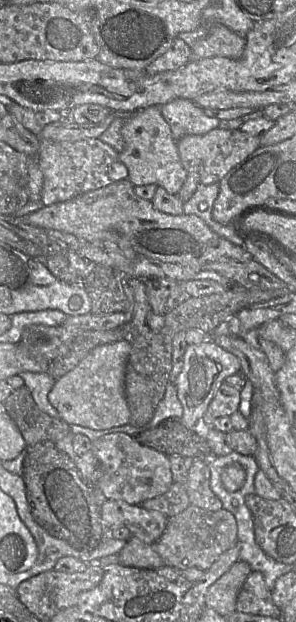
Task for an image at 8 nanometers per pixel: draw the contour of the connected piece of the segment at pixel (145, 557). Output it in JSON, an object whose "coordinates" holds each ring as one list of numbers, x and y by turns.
{"coordinates":[[134,536,126,541,118,557,120,564,139,569,157,570,164,566,163,560,154,551,152,545,145,544]]}

